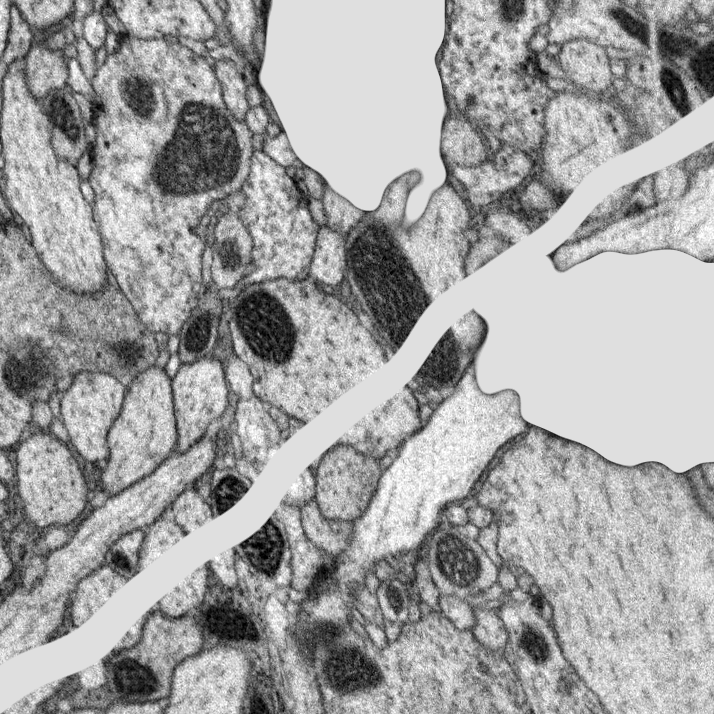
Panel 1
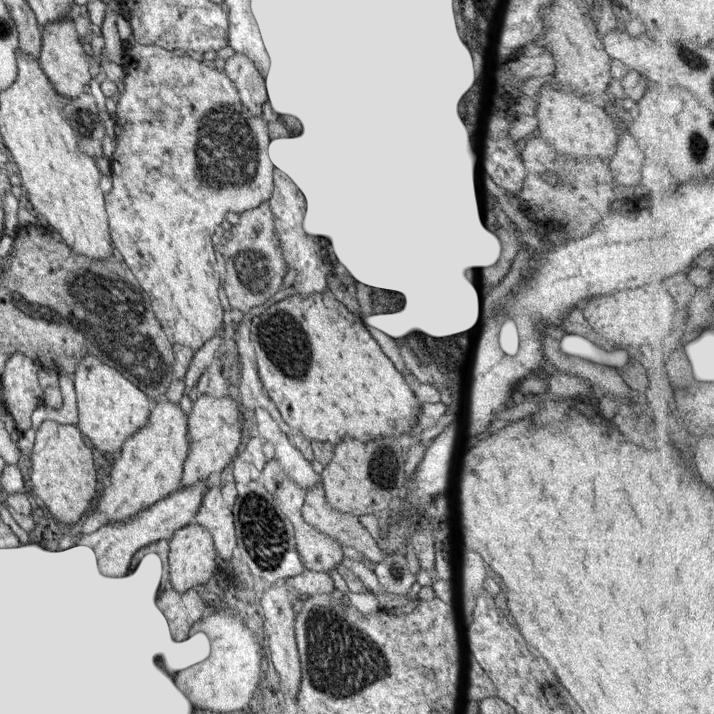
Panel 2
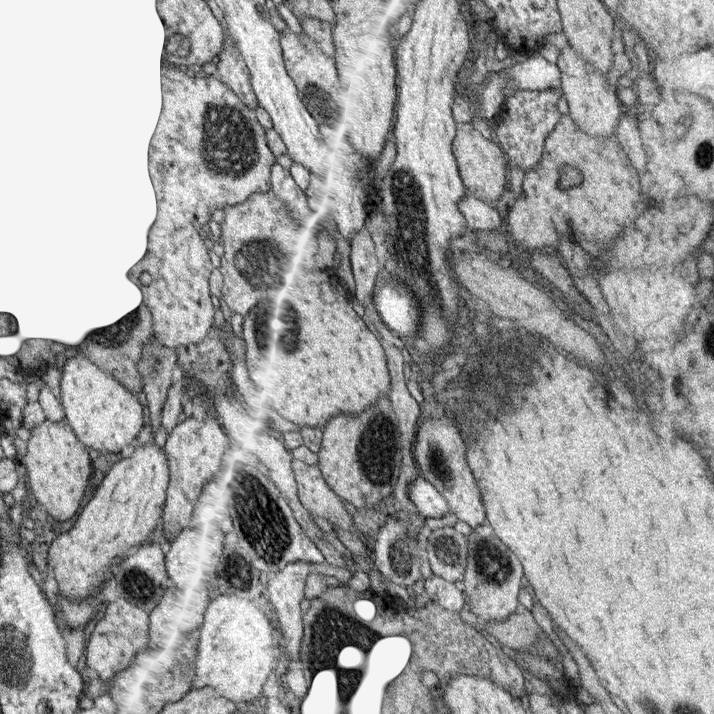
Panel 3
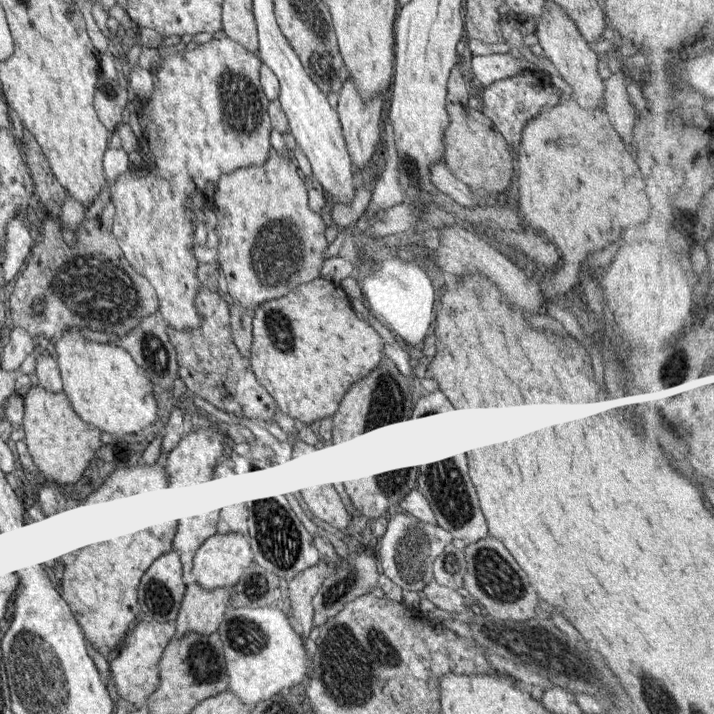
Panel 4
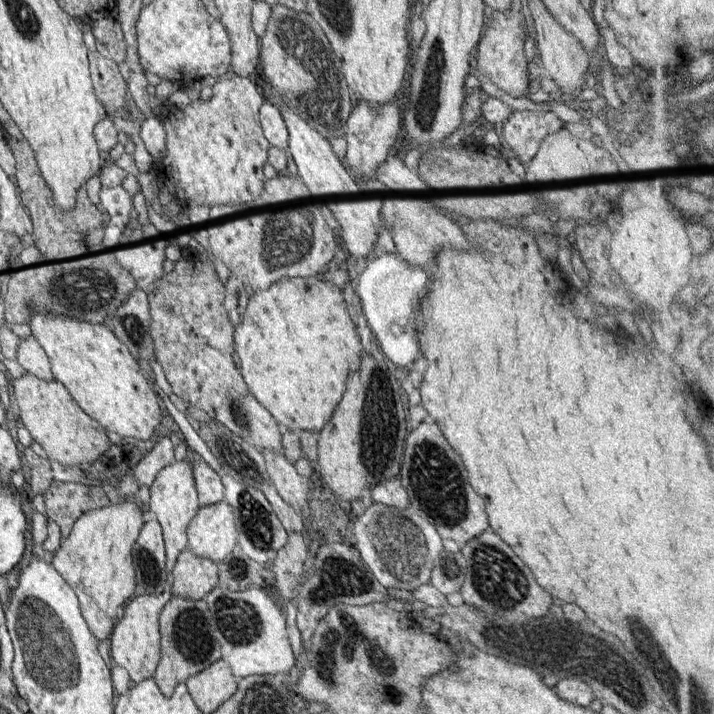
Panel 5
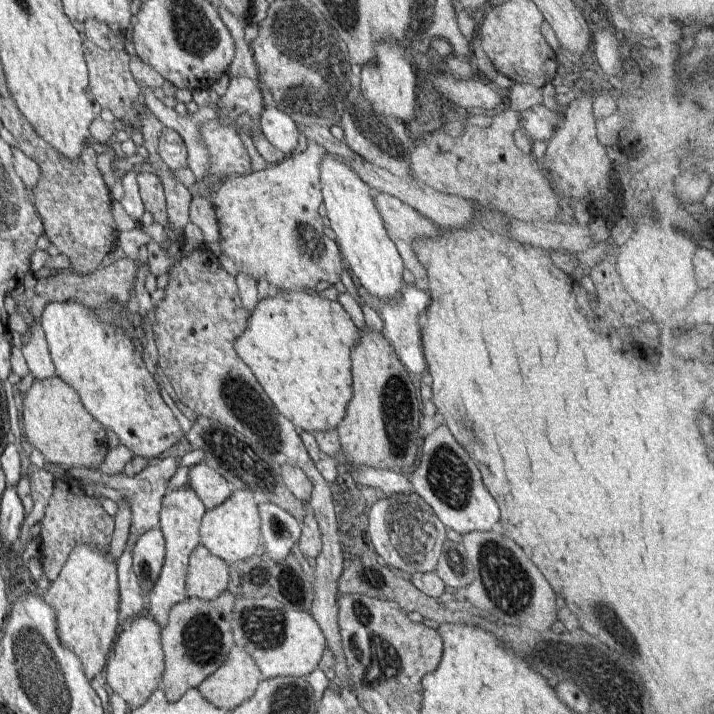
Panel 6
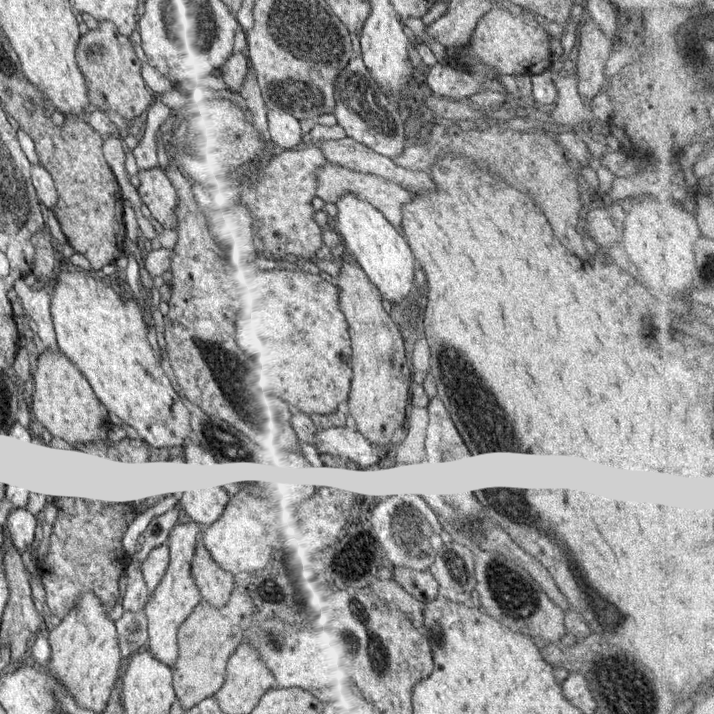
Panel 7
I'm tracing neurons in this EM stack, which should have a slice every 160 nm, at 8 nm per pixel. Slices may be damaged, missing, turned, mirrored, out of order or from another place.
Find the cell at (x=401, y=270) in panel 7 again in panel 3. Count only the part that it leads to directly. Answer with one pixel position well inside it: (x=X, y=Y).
(x=247, y=22)

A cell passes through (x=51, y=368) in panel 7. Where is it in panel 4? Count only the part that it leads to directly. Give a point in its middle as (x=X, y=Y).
(x=61, y=444)

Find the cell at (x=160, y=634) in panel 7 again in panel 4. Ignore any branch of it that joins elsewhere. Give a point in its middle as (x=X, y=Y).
(x=190, y=466)

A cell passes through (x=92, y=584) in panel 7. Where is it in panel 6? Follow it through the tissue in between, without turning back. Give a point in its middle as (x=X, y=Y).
(x=73, y=517)

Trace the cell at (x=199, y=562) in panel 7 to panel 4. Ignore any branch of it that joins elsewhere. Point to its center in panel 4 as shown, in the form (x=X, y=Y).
(x=202, y=612)

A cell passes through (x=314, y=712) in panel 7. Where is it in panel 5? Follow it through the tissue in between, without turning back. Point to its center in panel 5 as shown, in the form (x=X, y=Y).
(x=263, y=707)

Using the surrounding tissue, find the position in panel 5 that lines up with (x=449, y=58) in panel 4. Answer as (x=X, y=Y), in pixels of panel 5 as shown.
(x=456, y=101)

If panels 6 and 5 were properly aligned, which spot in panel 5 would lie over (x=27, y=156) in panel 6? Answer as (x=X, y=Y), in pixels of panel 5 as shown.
(x=23, y=161)

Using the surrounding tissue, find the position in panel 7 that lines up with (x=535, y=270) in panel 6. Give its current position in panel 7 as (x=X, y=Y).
(x=534, y=248)

